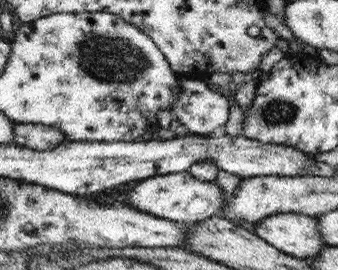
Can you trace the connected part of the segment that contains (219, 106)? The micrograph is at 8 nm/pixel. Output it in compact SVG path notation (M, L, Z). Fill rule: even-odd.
M180 77L181 98L174 99L171 114L175 120L183 124L191 134L207 136L218 126L226 126L230 105L228 98L212 89L203 81L194 78Z

